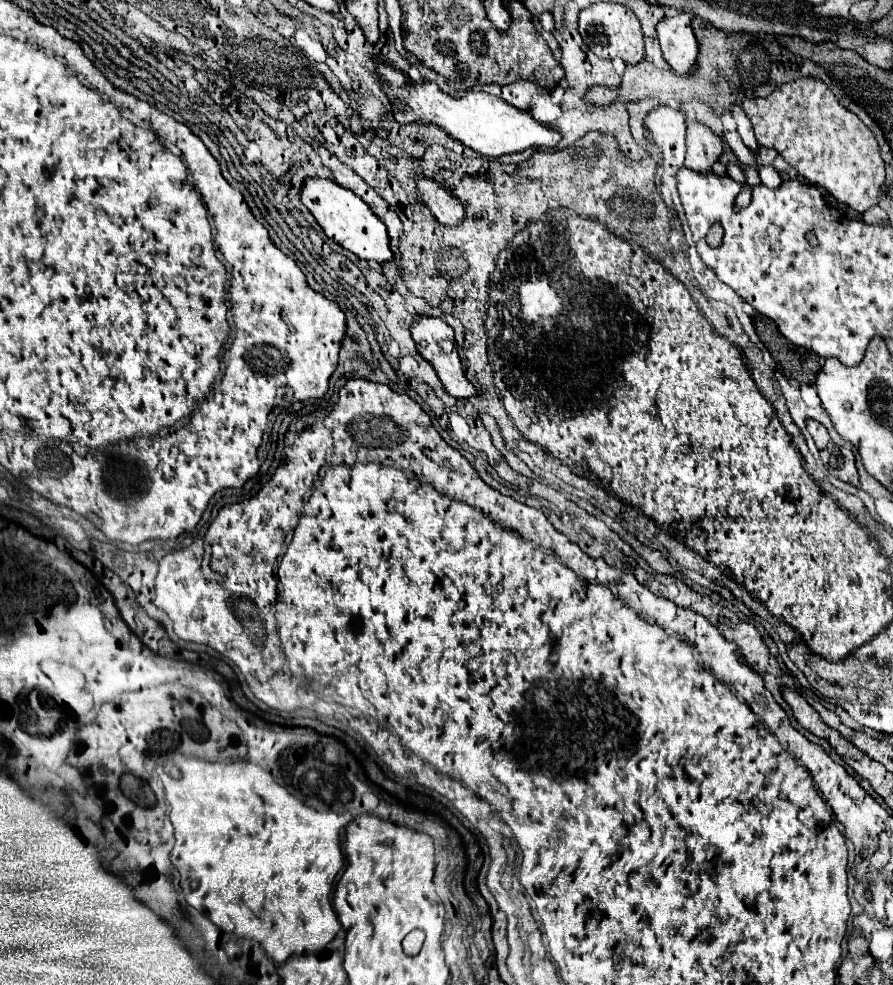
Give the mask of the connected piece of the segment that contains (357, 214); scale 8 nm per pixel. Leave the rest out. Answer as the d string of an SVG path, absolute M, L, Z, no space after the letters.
M305 178L299 198L307 206L307 210L315 216L315 220L323 228L325 236L335 240L345 250L353 252L355 256L359 256L363 260L375 260L379 264L393 258L385 224L377 216L373 216L371 208L359 196L349 192L347 188L343 188L337 182L327 180L327 178Z

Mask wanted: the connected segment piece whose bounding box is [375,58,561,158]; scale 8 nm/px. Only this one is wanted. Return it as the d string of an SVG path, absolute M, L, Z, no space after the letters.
M375 58L375 66L377 66L377 78L383 84L381 88L391 98L395 114L399 114L395 116L399 124L435 124L453 138L457 138L461 144L469 146L471 150L487 158L521 152L531 146L551 148L561 140L559 132L533 120L527 112L517 110L511 104L505 104L503 100L497 100L497 96L485 92L469 92L461 98L453 98L445 94L435 82L409 80L403 72L393 68L383 58Z

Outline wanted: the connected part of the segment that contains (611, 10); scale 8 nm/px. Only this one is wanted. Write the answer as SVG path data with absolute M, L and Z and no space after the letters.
M591 4L581 10L579 14L579 34L583 42L589 46L589 50L595 52L595 56L601 56L605 60L621 58L625 64L639 64L645 58L645 44L643 44L643 32L637 16L621 6L621 4Z

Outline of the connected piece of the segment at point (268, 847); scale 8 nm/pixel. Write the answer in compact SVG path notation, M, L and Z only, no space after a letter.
M181 756L177 766L181 768L183 778L175 780L175 778L165 774L165 776L161 776L161 780L163 780L163 786L165 786L167 802L171 806L171 816L169 818L175 826L175 838L177 838L177 844L171 852L171 862L181 874L181 890L183 890L183 896L185 896L187 904L191 904L201 914L205 914L219 930L223 930L227 934L235 934L239 938L257 940L263 946L263 950L267 952L267 956L277 964L285 962L289 956L311 954L311 952L317 952L317 950L325 948L341 928L341 924L337 920L337 914L331 906L331 894L333 894L333 886L335 886L337 876L345 866L345 856L341 852L343 850L341 842L343 842L343 830L353 820L353 816L351 814L337 814L337 812L317 812L317 810L309 808L307 804L303 804L301 800L291 796L283 786L279 786L273 780L269 770L265 770L259 764L253 764L249 760L207 762L207 760L201 760L201 758Z

